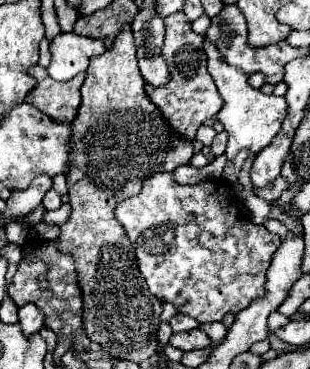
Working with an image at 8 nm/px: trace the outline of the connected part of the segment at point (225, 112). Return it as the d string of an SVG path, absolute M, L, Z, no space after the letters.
M205 40L205 52L207 52L207 70L225 102L225 106L217 114L217 120L225 126L225 132L229 134L225 156L227 156L227 160L233 160L241 150L249 150L249 154L255 156L265 146L269 146L273 142L273 138L279 134L281 124L287 116L285 98L273 96L273 94L267 96L261 90L251 88L251 84L247 82L247 74L235 66L225 64L223 56L207 40Z

